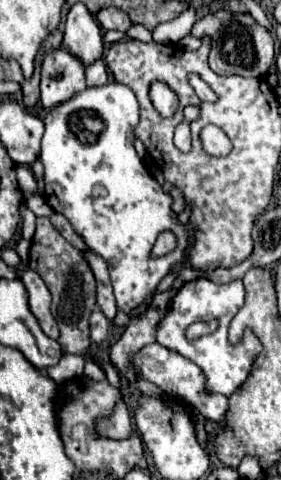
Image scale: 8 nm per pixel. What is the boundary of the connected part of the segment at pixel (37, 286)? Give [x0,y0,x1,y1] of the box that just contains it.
[20,269,60,339]

